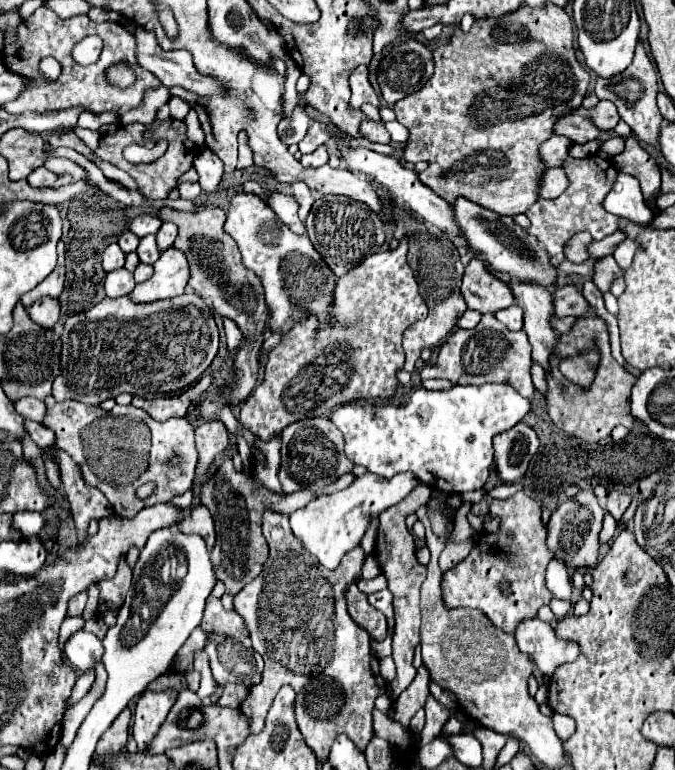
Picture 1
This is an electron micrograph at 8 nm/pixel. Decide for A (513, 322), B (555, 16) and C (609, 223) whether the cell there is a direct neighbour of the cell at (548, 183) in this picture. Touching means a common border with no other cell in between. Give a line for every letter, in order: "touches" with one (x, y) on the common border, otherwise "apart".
A: apart
B: touches (539, 185)
C: touches (563, 190)

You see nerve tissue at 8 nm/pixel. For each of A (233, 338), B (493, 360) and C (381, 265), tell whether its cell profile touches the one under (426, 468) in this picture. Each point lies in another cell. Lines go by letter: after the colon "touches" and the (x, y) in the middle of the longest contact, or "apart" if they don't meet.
A: apart
B: touches (497, 382)
C: touches (353, 400)

